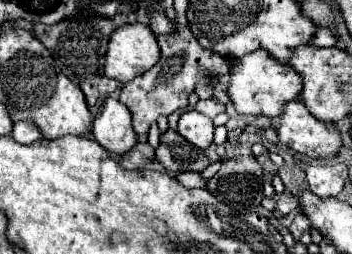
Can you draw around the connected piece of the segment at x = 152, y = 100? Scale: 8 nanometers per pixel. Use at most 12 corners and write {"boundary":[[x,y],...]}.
{"boundary":[[189,29],[159,35],[159,61],[125,83],[119,101],[135,133],[185,109],[203,75],[229,59]]}

